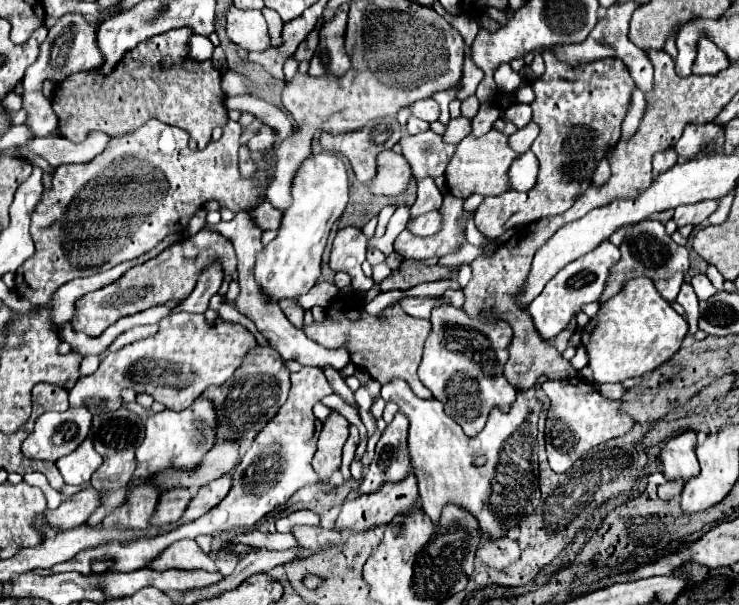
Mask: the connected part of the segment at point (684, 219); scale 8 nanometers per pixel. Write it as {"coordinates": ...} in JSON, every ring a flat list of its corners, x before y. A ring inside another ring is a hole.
{"coordinates":[[701,201,701,203,681,205,675,208,673,219,677,223,677,227,701,225,715,209,717,209,717,201]]}

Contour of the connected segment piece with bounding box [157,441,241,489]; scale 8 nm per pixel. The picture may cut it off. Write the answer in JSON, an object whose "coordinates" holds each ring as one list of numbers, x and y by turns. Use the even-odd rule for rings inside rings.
{"coordinates":[[225,441,217,443,215,449,211,449,203,463,195,471,187,471,187,475,179,475,179,471,171,471,171,475,159,475,157,485,159,489,171,489,171,487,203,487,211,483,213,479,219,479,233,471,235,463,241,461,239,453,239,441]]}

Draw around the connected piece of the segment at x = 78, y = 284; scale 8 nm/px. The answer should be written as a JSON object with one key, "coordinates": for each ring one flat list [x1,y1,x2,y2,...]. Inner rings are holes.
{"coordinates":[[127,261,127,263,121,263,105,273,97,273,97,275,91,275,91,277,81,277,81,279,75,279,71,283,65,283,63,287,59,287,51,301,45,305,49,311,51,311,51,321,61,327,69,321,69,317,73,315,75,311,75,301,81,299,81,295,89,293,89,291,95,291,95,289,101,289,113,281,117,281,129,267,133,267,135,263,133,261]]}

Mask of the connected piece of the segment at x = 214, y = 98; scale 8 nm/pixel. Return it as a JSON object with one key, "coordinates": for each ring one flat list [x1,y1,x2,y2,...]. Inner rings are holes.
{"coordinates":[[169,31,139,43,127,51,109,75,79,73,57,85,52,108,59,117,59,131,69,141,83,141,89,131,103,131,121,137,139,129,149,117,175,125,189,133,189,147,204,149,215,127,229,123,221,105,221,73,211,61,193,61,187,55,187,41,193,31]]}

